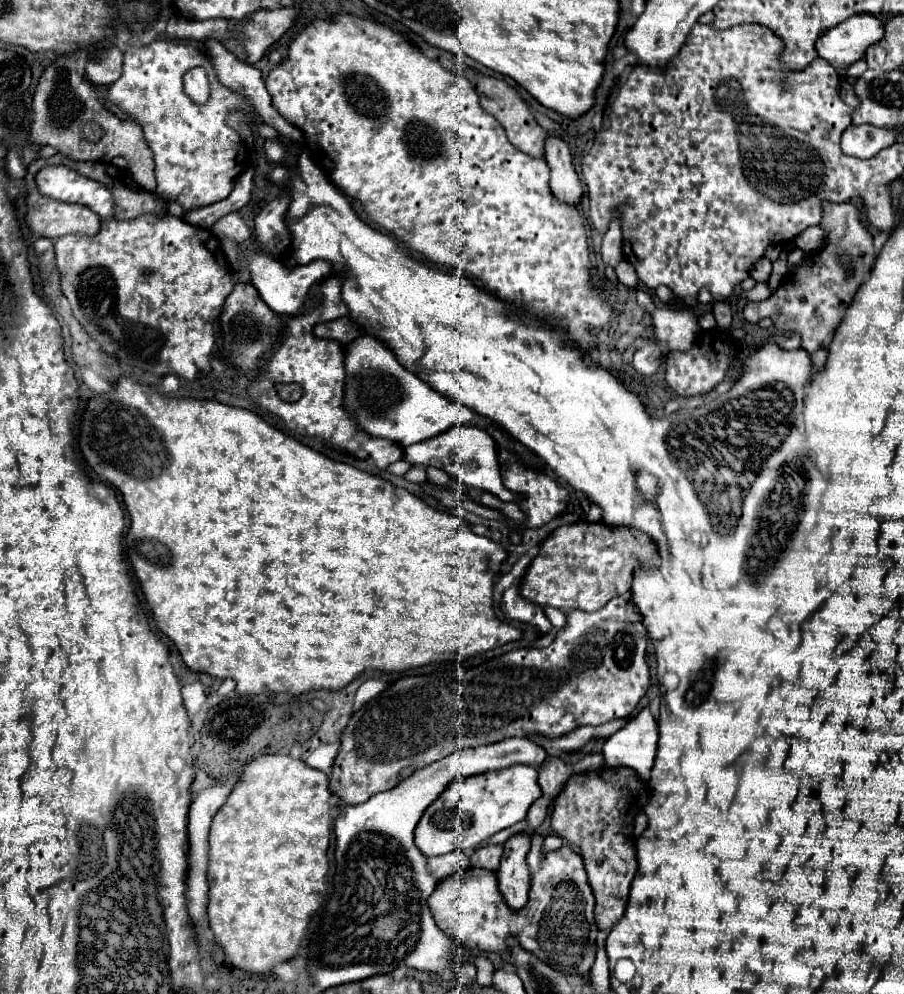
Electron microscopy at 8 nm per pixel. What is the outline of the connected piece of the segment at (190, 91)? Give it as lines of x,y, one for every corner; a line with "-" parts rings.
190,69
184,75
184,89
186,89
186,95
194,103
206,103
210,97
210,83
208,83
206,71
204,69

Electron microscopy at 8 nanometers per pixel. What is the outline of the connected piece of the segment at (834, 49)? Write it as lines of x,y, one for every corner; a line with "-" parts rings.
854,15
844,23
828,29
818,41
816,51
842,75
846,69
864,57
868,45
882,37
882,21
874,15

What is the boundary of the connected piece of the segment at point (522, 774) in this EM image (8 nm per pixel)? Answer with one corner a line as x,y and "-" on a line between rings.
514,765
512,769
486,771
480,775
454,779
418,821
414,831
416,845
426,857
444,855
450,851
472,851
494,833
522,821
528,807
540,795
538,771
528,765

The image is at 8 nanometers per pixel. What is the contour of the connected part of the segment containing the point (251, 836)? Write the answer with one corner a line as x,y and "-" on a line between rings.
264,755
258,759
252,759
246,767
244,773
226,799
226,803
220,807
220,811
214,815
212,825
210,825
210,865
208,865
208,919
210,919
210,929
214,931
214,937
218,945
224,949
224,957
228,963
234,967
256,973
256,975
270,975
276,965
286,963
298,955
298,949
302,945
302,939
308,931
312,915
326,903
328,899
328,845
330,845
330,831
332,831
332,815
330,815
330,789
328,789
328,775
322,771
316,771
308,767
304,761
288,757
288,755

